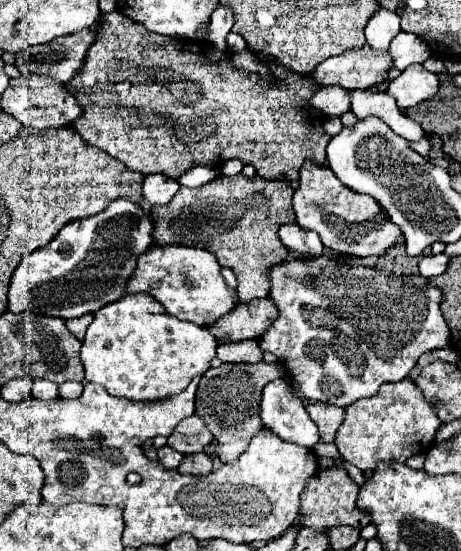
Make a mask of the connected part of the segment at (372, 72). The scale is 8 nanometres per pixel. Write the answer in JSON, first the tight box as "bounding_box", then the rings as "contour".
{"bounding_box":[308,47,392,91],"contour":[[[362,47],[360,51],[346,51],[344,55],[330,57],[324,63],[320,63],[312,73],[308,73],[318,85],[340,85],[348,91],[360,87],[360,89],[372,89],[386,81],[388,71],[392,69],[392,57],[388,51],[374,51],[370,47]]]}

